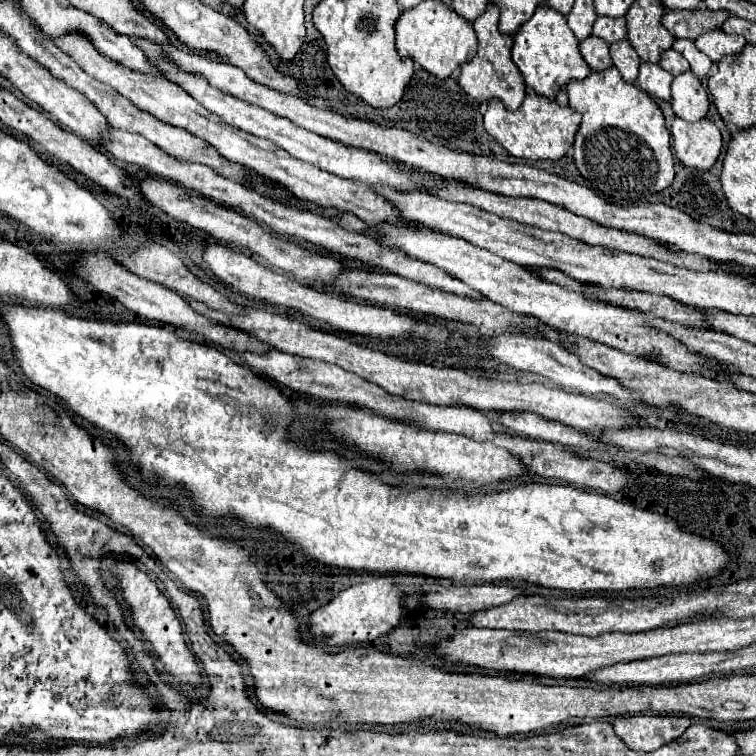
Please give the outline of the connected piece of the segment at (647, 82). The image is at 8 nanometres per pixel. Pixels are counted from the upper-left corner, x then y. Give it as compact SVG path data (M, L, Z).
M644 62L644 64L640 64L640 74L638 74L636 84L640 86L640 90L650 94L652 98L670 100L670 84L672 84L672 80L674 78L670 78L670 74L664 74L664 70L660 70L658 64Z

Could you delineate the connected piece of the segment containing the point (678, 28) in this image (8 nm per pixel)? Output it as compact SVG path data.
M698 8L696 12L686 12L686 10L666 10L666 14L662 16L662 26L674 36L674 38L688 38L688 40L696 40L700 34L710 32L710 30L718 30L722 28L724 20L730 14L724 14L724 10L720 12L712 12L708 8Z

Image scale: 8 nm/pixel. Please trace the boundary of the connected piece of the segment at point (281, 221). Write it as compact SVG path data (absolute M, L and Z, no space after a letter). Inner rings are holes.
M110 128L108 130L108 138L104 138L100 142L100 146L112 154L116 160L120 162L128 162L128 164L136 164L152 174L158 174L162 178L168 178L170 182L180 182L182 186L188 186L190 190L196 190L198 194L222 204L222 206L228 206L228 208L234 208L238 210L240 214L248 216L248 218L254 218L258 224L270 228L272 232L276 232L278 236L286 236L286 238L292 238L296 242L304 242L304 244L312 244L312 246L318 246L318 248L324 248L332 254L340 254L344 258L352 258L352 260L358 260L362 266L366 268L372 268L372 270L382 270L382 272L392 272L392 274L400 274L402 278L408 278L408 280L414 280L414 282L424 282L426 286L440 286L442 290L448 290L452 294L468 294L468 298L484 298L480 296L478 292L474 292L468 284L460 282L458 278L452 278L448 272L440 270L438 266L434 264L428 264L428 262L420 262L420 260L412 260L408 258L406 254L402 254L400 250L386 250L386 248L380 248L374 240L370 240L368 236L364 234L352 234L340 226L334 226L332 222L328 222L326 218L320 218L320 216L314 216L312 212L298 212L298 210L292 210L288 206L282 206L280 202L272 202L270 198L260 198L258 194L252 194L250 190L244 190L244 186L240 186L238 182L232 182L230 178L224 178L220 174L216 174L212 168L204 166L204 164L198 164L198 162L188 162L188 160L180 160L180 158L174 158L170 156L168 152L160 150L156 144L148 142L144 136L140 134L130 134L130 132L124 132L124 130L116 130L116 128Z

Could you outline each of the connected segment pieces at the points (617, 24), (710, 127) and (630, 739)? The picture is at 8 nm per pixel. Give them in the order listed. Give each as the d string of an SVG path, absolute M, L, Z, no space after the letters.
M598 18L594 22L594 36L602 38L606 44L614 44L626 38L624 18Z
M676 118L672 124L672 136L674 156L682 166L706 172L716 164L722 150L722 136L714 122L704 118L690 124Z
M620 716L614 720L614 732L618 738L630 748L630 750L642 750L642 752L652 752L658 750L664 744L674 742L680 738L680 730L686 730L692 722L686 716Z

